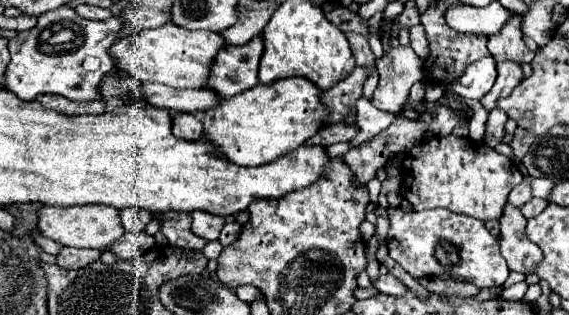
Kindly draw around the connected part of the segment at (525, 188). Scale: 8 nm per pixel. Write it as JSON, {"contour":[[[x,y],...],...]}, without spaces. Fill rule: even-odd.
{"contour":[[[525,177],[525,181],[509,193],[509,203],[511,203],[513,207],[521,209],[531,197],[533,197],[533,195],[531,195],[531,187],[529,187],[529,181],[527,181],[527,177]]]}

